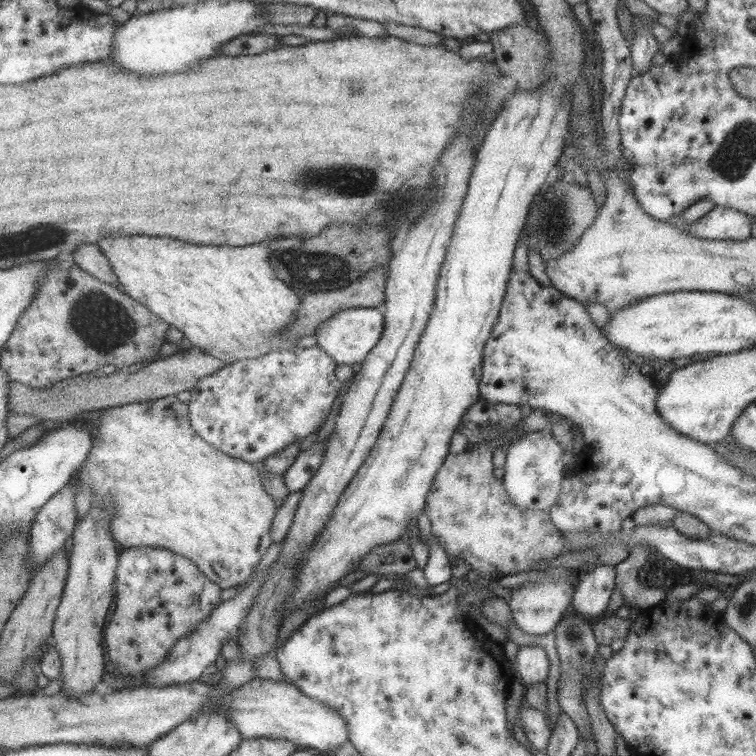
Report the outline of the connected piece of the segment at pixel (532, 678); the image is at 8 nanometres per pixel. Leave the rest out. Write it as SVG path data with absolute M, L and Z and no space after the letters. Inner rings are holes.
M539 646L519 647L510 666L515 678L523 685L529 686L529 684L545 682L549 659Z

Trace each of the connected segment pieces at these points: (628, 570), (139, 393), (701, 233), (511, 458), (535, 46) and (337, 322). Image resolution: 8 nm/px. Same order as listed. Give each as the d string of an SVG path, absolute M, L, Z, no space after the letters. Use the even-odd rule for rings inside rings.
M637 543L631 547L629 554L619 564L614 565L615 588L621 592L623 605L629 608L635 607L640 610L666 600L664 595L657 594L656 590L647 588L637 580L637 570L647 560L649 550L651 547L647 547L645 543Z
M190 344L173 355L151 360L151 362L130 374L127 374L124 369L117 369L107 376L85 380L56 381L43 391L10 380L8 408L13 413L35 416L41 420L41 423L45 420L57 419L61 422L69 421L94 413L99 409L105 410L130 403L146 403L165 396L177 396L182 391L190 392L203 376L208 376L227 366L226 363L221 363L219 358L213 358L205 354L201 348L195 348Z
M714 206L705 216L691 224L685 224L681 216L675 214L665 222L691 236L707 240L745 240L751 237L750 216L733 208Z
M549 429L525 433L506 450L503 466L503 489L510 499L510 504L522 512L548 512L555 503L564 479L562 472L564 459L563 448L555 442Z
M510 25L500 30L486 34L488 42L492 45L491 58L501 73L510 76L515 80L514 88L520 92L531 93L537 90L539 84L547 80L547 62L549 62L549 49L545 35L538 34L527 26Z
M380 307L376 308L347 308L327 318L315 330L316 345L321 347L337 365L359 364L368 352L377 344L383 332L383 313Z

